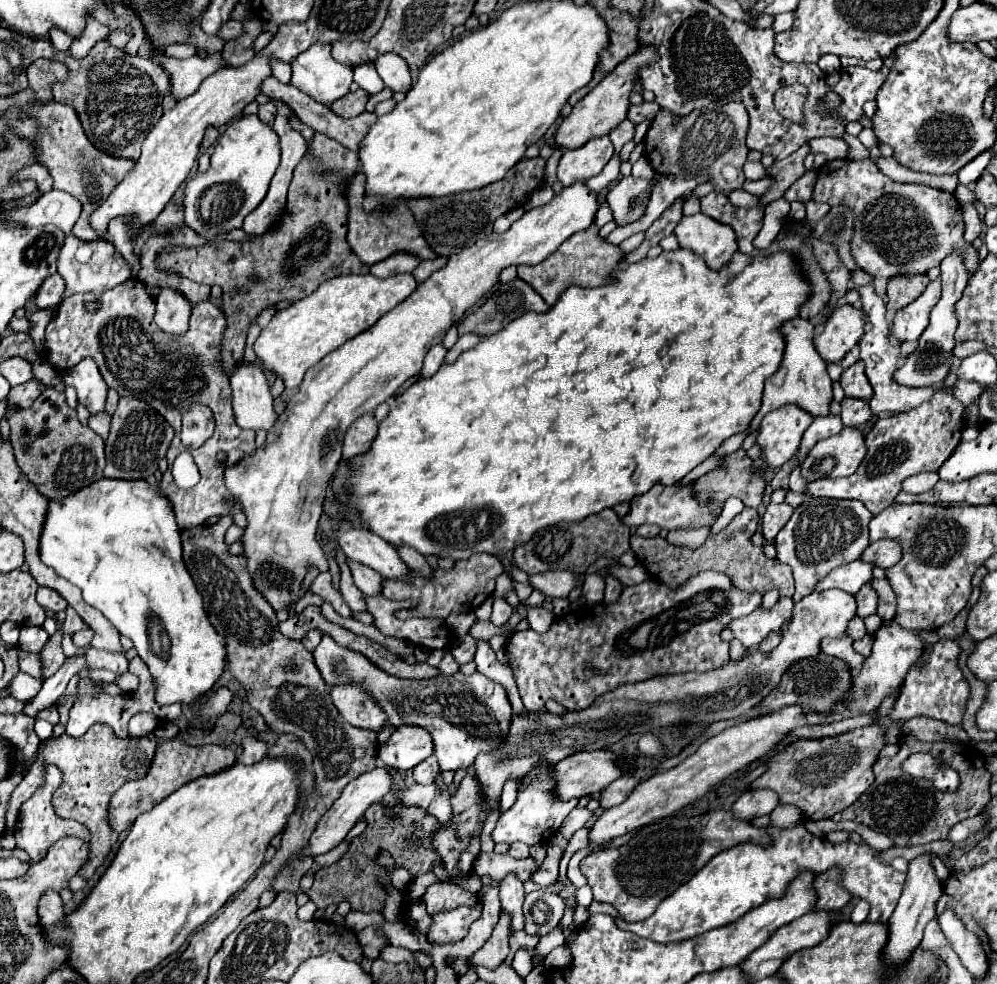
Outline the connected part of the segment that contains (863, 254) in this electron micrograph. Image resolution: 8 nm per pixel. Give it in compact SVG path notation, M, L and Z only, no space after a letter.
M834 159L826 161L818 169L818 181L814 185L812 199L828 205L850 205L854 211L854 239L852 239L852 255L862 271L872 275L874 279L892 279L898 275L920 275L928 273L928 269L938 267L944 257L950 253L960 253L968 273L976 273L980 265L978 251L964 241L964 221L962 207L958 205L952 193L944 193L940 189L932 189L918 183L898 183L888 179L872 161L848 161Z

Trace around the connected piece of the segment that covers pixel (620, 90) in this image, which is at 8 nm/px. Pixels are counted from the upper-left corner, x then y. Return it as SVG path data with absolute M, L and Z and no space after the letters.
M646 47L634 55L630 55L624 63L620 63L620 67L616 67L610 75L606 75L584 99L580 99L572 113L568 117L562 119L558 131L556 131L556 145L562 147L562 149L578 149L582 147L584 143L588 143L590 139L594 137L602 137L602 135L608 135L608 131L616 125L620 125L624 119L626 119L626 109L630 107L628 103L628 95L634 87L634 81L636 81L636 71L644 65L644 63L650 63L652 59L656 59L656 53L650 51L652 47Z

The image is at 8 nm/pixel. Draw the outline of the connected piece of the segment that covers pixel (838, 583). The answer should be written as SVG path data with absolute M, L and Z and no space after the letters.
M860 559L846 563L842 567L836 567L834 571L830 571L818 585L814 591L826 591L826 589L842 589L850 595L856 595L856 591L868 583L872 579L872 563L864 563Z

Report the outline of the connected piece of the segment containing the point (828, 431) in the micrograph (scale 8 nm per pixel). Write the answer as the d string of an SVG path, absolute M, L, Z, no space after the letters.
M828 415L824 419L814 419L812 425L806 429L802 441L800 441L800 453L796 455L796 465L802 465L802 461L808 457L810 449L814 447L816 441L824 439L824 437L830 437L830 435L836 435L840 429L842 429L842 419L838 415Z

